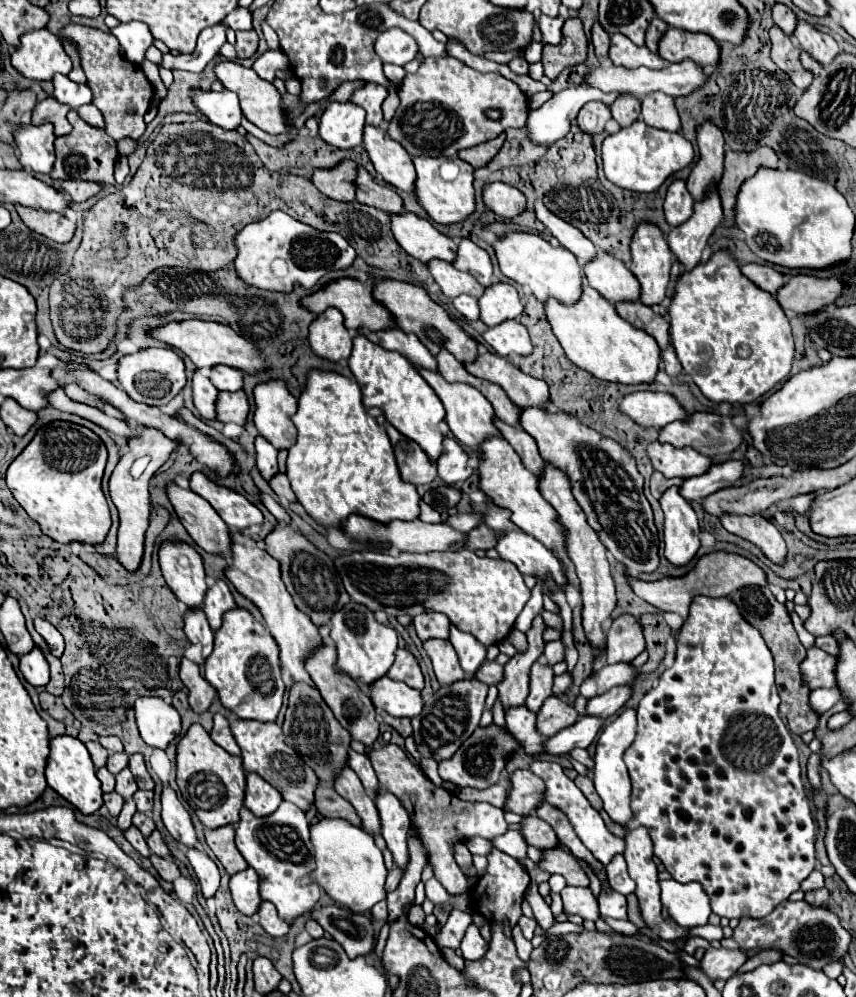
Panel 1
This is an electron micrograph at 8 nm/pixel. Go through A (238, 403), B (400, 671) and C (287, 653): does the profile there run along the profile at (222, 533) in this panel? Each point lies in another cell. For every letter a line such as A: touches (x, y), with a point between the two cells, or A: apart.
A: apart
B: apart
C: touches (230, 541)

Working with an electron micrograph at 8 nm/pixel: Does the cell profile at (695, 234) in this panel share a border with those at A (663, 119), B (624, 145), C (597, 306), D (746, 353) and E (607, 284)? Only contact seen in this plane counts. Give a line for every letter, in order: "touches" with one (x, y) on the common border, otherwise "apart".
A: apart
B: apart
C: apart
D: touches (692, 268)
E: apart

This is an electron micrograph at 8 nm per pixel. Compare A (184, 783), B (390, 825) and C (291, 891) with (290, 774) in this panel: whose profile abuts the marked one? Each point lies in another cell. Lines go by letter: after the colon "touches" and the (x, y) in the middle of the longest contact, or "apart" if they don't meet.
A: touches (242, 764)
B: apart
C: touches (294, 805)

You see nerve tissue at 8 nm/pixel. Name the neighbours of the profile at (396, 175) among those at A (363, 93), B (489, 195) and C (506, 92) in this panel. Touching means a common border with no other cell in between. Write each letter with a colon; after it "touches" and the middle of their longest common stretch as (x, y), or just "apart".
A: touches (372, 124)
B: apart
C: touches (398, 143)

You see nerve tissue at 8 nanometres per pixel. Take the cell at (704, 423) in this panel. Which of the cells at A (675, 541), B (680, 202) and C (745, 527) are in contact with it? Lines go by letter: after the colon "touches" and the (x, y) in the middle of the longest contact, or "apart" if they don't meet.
A: apart
B: apart
C: apart

